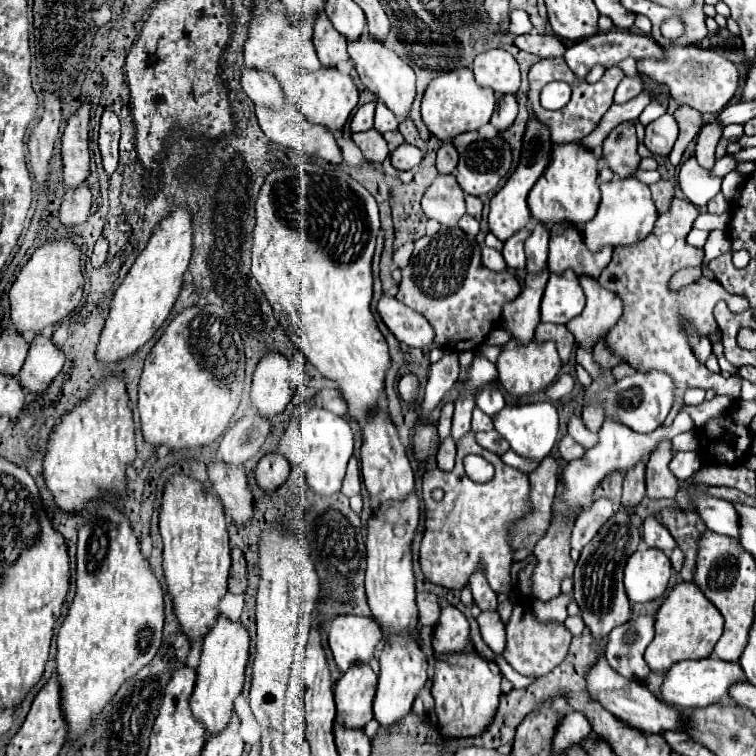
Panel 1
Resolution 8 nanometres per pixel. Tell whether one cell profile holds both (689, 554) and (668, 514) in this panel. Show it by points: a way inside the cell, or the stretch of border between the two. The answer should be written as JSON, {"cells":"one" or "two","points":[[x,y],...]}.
{"cells":"one","points":[[683,543]]}

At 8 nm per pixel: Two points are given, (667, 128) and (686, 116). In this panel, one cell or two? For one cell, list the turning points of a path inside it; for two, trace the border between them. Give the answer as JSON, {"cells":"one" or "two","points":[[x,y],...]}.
{"cells":"two","points":[[667,157],[672,152],[673,146],[675,145],[675,142],[677,141],[679,135],[679,125],[676,121],[676,118],[673,115]]}

